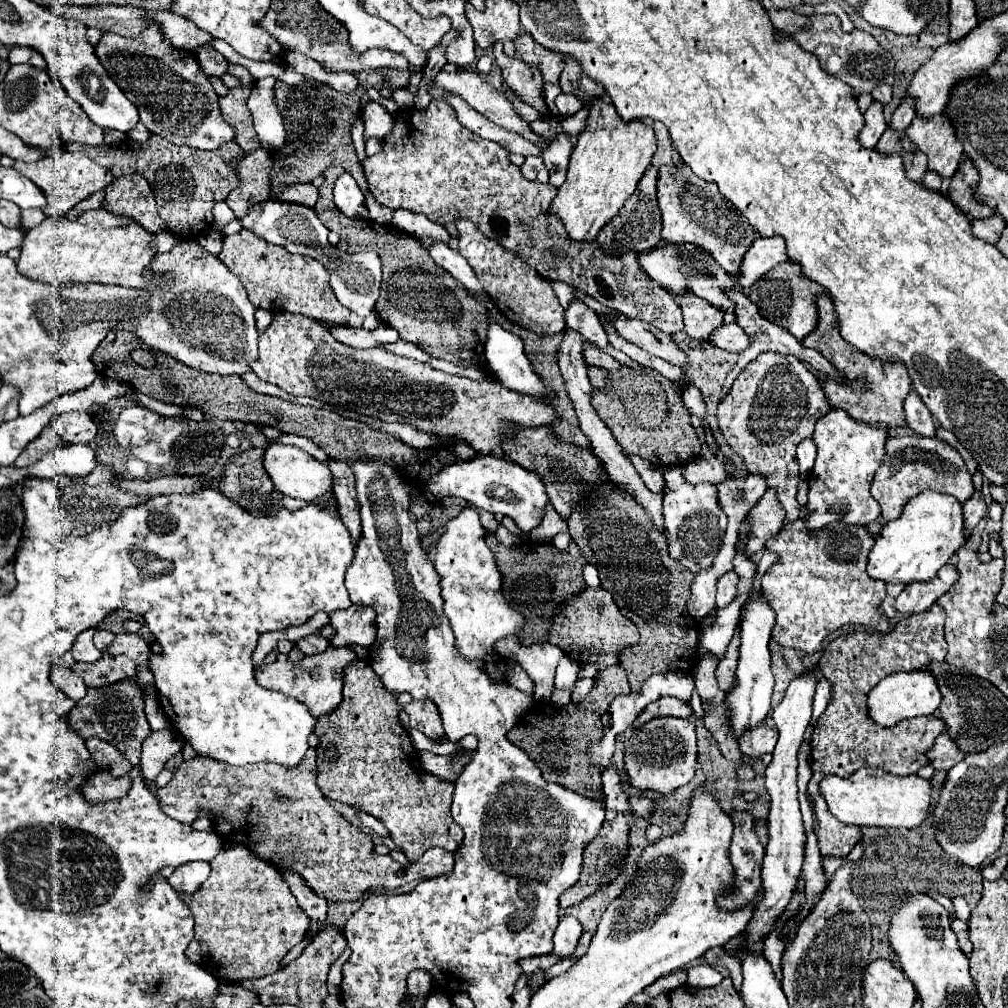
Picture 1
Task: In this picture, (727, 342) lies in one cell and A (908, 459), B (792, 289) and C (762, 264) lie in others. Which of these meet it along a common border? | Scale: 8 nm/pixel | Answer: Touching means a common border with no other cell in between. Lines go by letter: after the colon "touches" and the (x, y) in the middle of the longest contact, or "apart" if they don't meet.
A: apart
B: apart
C: apart

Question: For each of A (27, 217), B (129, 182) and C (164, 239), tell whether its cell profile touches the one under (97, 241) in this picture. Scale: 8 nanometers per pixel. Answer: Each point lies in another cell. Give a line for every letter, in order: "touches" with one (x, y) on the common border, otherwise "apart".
A: touches (36, 225)
B: touches (129, 219)
C: touches (151, 245)

